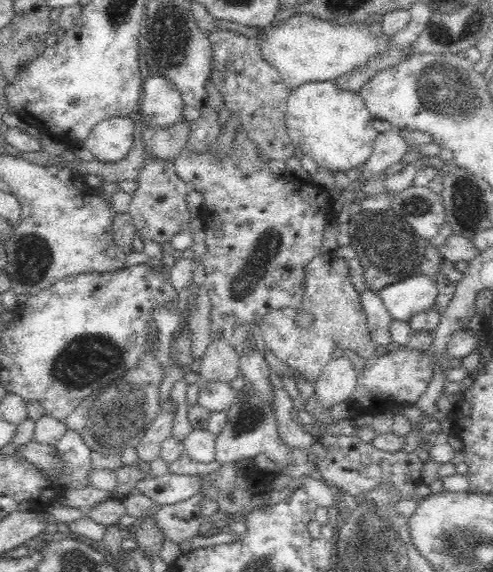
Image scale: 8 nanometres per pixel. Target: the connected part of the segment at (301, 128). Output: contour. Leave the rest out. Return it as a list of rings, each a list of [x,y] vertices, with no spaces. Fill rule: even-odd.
[[[335,80],[305,83],[290,92],[286,107],[286,127],[292,143],[303,150],[305,156],[313,158],[319,168],[343,172],[365,165],[373,153],[378,132],[372,127],[373,117],[365,100],[358,92],[344,90]]]

